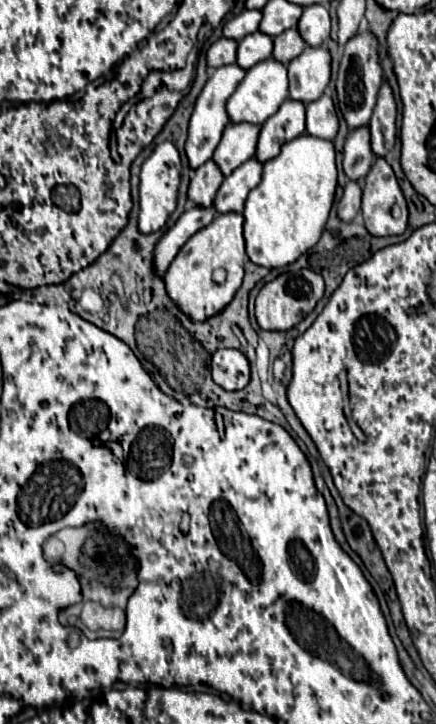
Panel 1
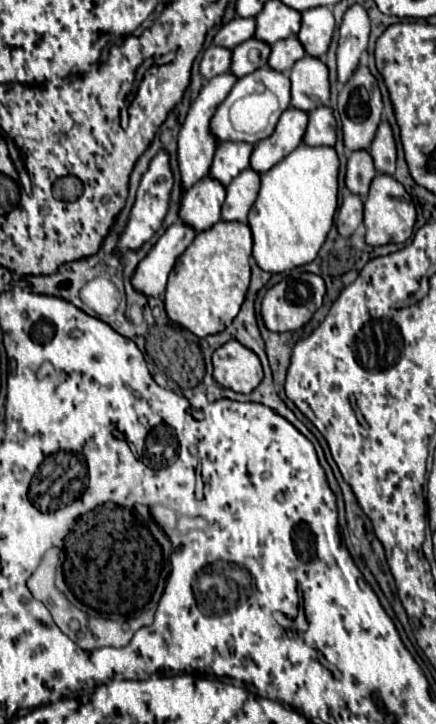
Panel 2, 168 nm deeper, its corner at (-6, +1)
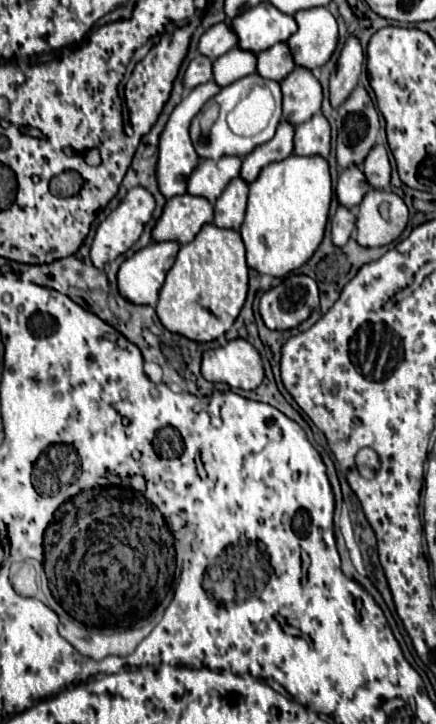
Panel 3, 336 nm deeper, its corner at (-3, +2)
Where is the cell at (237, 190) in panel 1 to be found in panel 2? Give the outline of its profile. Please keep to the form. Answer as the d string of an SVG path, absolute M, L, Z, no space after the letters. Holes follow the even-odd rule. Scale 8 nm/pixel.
M253 168L243 170L229 186L227 186L227 198L221 206L221 218L223 220L237 220L247 222L247 214L259 194L261 178Z

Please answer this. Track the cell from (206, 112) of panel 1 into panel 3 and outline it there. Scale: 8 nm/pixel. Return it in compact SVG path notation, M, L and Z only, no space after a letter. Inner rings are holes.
M208 81L204 85L198 85L196 89L192 89L182 101L180 105L176 105L176 109L172 111L162 135L160 135L160 143L158 143L158 163L156 163L156 177L158 177L158 189L166 199L172 199L176 195L184 195L186 193L186 179L190 177L190 173L196 169L200 157L196 157L196 151L192 149L190 137L188 137L188 121L192 121L192 117L202 109L202 105L214 97L220 91L220 87L214 81Z

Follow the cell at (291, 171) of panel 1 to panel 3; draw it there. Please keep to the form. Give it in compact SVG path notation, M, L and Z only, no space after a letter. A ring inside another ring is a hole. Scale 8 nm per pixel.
M290 155L284 161L270 163L268 167L264 167L258 179L250 183L246 219L240 229L242 241L246 245L248 267L256 269L262 275L270 275L270 277L284 277L290 271L302 267L322 243L330 201L332 201L332 181L330 181L328 163L324 157Z

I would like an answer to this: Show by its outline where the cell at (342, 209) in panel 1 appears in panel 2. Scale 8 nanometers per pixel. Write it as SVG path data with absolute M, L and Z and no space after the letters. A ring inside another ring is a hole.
M349 194L343 198L339 216L337 216L337 230L341 236L351 236L357 226L363 222L363 200L359 194Z

